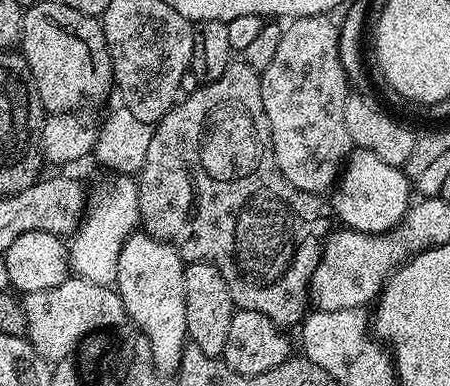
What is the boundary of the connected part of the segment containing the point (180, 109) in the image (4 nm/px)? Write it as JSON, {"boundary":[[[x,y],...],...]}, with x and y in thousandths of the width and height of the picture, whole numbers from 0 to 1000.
{"boundary":[[[538,155],[516,158],[491,197],[471,212],[453,212],[416,256],[391,262],[389,272],[371,288],[356,316],[342,319],[331,363],[331,396],[322,404],[322,425],[309,440],[304,474],[311,508],[309,573],[316,593],[340,614],[376,627],[407,666],[409,681],[469,679],[500,715],[500,736],[509,736],[513,775],[533,803],[560,803],[580,808],[580,819],[598,819],[622,850],[638,845],[662,847],[671,837],[687,803],[687,744],[691,718],[709,681],[709,666],[718,658],[718,630],[740,593],[740,544],[733,531],[718,526],[716,500],[698,503],[633,466],[624,435],[616,435],[616,415],[607,394],[607,352],[598,332],[598,311],[589,301],[589,269],[580,259],[580,192],[564,181],[551,161]]]}

